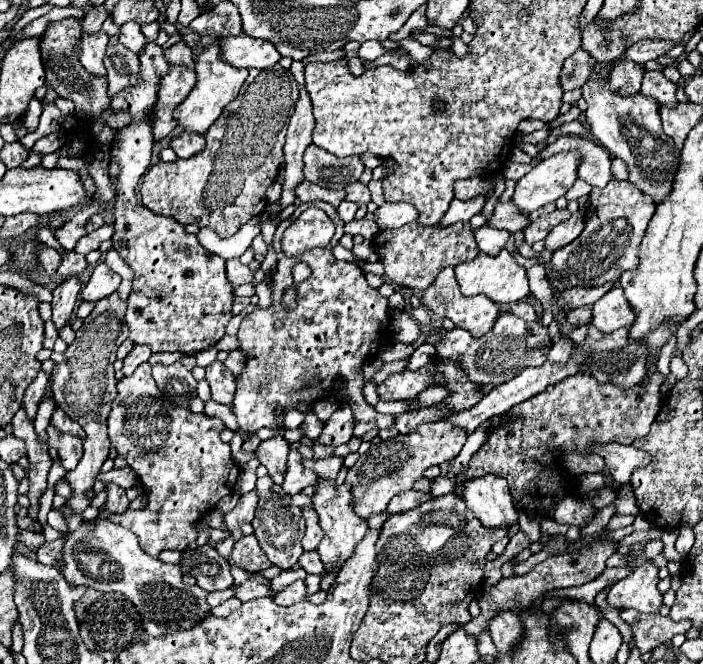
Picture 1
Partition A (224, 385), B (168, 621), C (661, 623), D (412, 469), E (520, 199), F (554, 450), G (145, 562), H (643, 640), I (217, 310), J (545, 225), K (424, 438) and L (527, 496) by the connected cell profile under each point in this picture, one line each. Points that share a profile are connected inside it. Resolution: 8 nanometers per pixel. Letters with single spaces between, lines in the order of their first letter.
A
B G
C H
D K
E
F L
I
J

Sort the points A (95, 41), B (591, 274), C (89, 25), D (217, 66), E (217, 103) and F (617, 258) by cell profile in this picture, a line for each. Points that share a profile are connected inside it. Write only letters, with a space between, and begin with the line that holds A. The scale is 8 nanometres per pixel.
A
B F
C
D E

